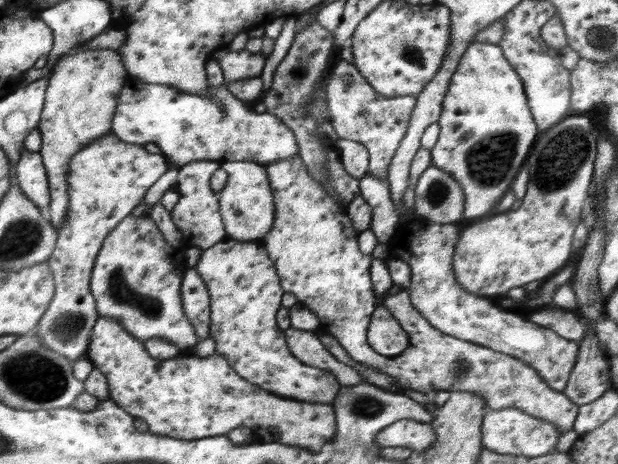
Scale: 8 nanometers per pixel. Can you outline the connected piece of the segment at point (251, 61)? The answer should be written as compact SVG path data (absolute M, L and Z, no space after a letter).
M228 49L214 52L210 60L218 61L225 83L259 76L266 64L265 55L250 54L245 49L241 52L232 52Z

